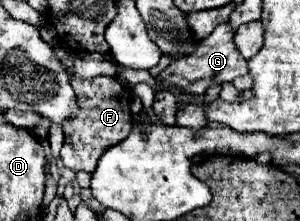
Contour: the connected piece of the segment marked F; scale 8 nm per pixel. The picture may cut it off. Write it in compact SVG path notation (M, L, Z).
M72 76L72 86L76 88L76 94L80 98L82 112L64 126L64 146L62 146L60 158L64 166L70 170L94 172L98 158L104 154L104 150L118 144L130 134L132 90L128 86L122 86L118 78L108 78L108 76L98 76L90 82Z

